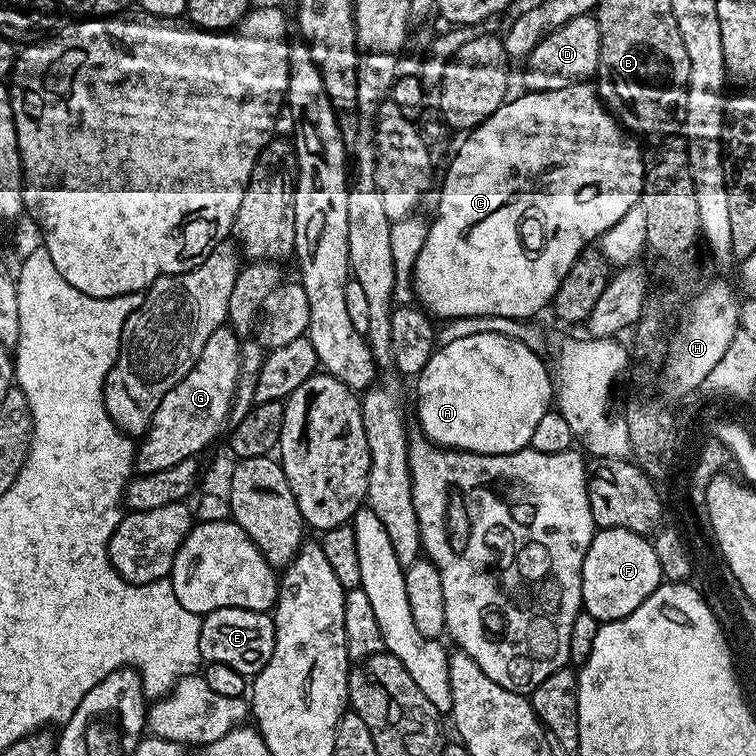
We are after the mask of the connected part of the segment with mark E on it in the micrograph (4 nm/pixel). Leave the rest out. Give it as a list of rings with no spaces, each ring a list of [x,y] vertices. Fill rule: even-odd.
[[[241,608],[214,610],[200,620],[200,659],[222,662],[222,666],[230,666],[246,678],[255,678],[274,654],[275,637],[276,621],[269,613]]]

